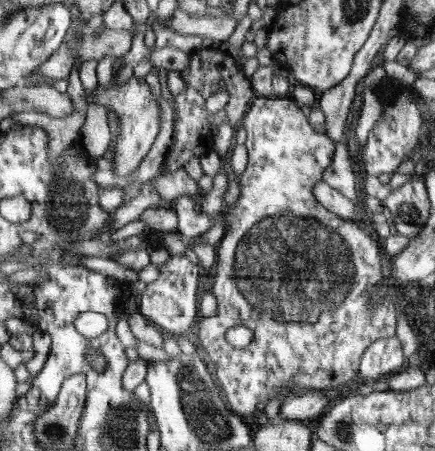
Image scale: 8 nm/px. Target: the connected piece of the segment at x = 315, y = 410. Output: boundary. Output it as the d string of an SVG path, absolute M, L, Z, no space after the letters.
M324 390L302 392L283 403L280 418L315 423L325 413L329 401L331 398Z

